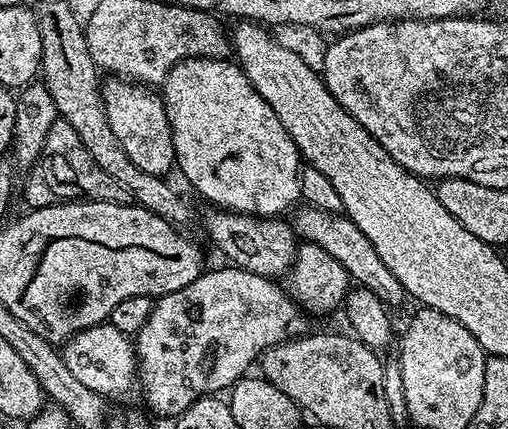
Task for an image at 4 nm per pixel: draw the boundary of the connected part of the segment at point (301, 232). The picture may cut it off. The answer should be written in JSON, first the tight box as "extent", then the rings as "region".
{"extent":[291,204,407,308],"region":[[[305,204],[293,216],[291,225],[298,239],[302,243],[319,244],[319,248],[323,248],[323,252],[335,256],[335,260],[339,260],[347,268],[350,279],[358,287],[375,292],[375,296],[379,296],[379,300],[387,308],[401,306],[407,302],[403,284],[399,284],[399,280],[395,280],[395,276],[391,276],[391,268],[387,268],[387,264],[383,264],[383,260],[379,260],[379,252],[375,252],[375,248],[371,248],[371,240],[367,240],[367,236],[363,236],[363,232],[359,232],[357,225],[344,213],[328,214],[319,208]]]}

